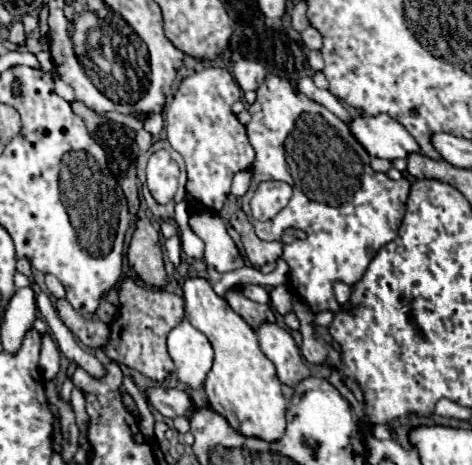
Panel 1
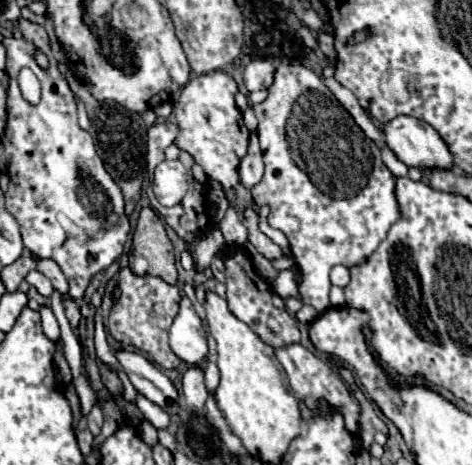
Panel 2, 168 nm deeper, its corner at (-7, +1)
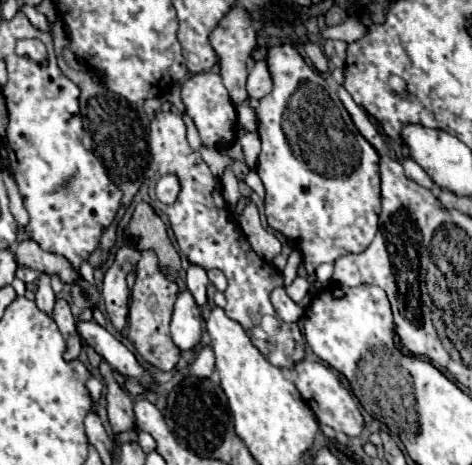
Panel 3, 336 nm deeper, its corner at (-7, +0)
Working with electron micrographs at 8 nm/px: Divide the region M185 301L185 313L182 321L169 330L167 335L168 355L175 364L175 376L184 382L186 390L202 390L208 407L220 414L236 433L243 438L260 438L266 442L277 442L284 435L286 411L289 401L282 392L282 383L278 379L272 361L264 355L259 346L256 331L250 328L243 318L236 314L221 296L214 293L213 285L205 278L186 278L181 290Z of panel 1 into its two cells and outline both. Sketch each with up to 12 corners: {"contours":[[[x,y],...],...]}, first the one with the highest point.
{"contours":[[[186,278],[190,324],[208,338],[208,407],[243,438],[277,442],[289,401],[256,331]],[[188,317],[169,330],[168,355],[186,390],[202,390],[210,341]]]}

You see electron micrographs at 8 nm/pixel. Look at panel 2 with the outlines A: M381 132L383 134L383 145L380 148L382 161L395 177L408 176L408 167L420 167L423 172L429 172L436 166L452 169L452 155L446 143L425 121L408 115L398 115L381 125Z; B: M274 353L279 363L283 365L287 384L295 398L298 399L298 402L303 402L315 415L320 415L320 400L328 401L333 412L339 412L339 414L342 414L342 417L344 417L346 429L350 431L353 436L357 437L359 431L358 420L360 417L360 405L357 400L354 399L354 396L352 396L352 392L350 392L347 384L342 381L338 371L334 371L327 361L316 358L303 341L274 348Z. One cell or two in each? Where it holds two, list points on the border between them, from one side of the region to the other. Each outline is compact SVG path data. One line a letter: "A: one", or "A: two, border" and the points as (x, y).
A: two, border (383, 145), (396, 156), (407, 168)
B: one

